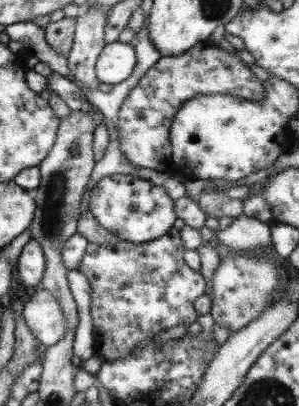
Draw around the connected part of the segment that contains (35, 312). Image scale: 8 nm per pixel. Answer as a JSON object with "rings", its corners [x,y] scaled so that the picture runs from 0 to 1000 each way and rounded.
{"rings":[[[117,717],[80,749],[74,776],[100,823],[154,857],[184,850],[214,828],[211,766],[167,719]]]}

